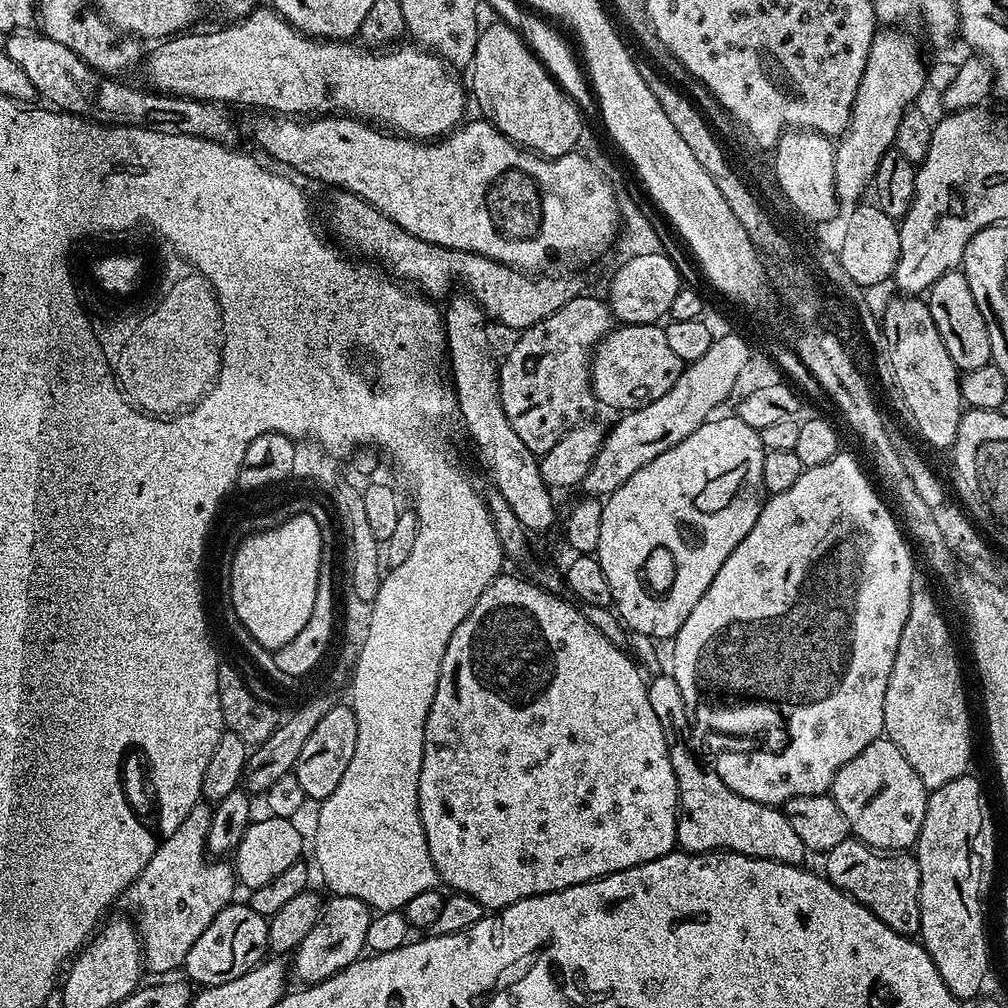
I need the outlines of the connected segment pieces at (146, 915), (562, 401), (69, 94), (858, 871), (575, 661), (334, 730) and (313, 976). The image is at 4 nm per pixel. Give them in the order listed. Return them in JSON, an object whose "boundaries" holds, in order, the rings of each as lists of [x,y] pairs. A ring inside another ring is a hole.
{"boundaries":[[[[207,803],[195,804],[182,818],[182,826],[174,830],[174,834],[163,837],[157,843],[154,858],[146,862],[142,874],[125,890],[122,905],[129,917],[138,919],[140,943],[144,950],[144,963],[149,969],[156,972],[172,972],[183,965],[186,954],[190,954],[190,946],[202,938],[202,930],[214,922],[214,918],[227,904],[233,903],[232,896],[238,889],[238,881],[233,865],[228,862],[217,862],[209,857],[206,849],[208,846],[208,827],[212,821],[212,808]]],[[[581,294],[574,297],[566,306],[562,306],[554,314],[542,318],[534,326],[523,329],[520,336],[512,344],[512,349],[504,356],[504,364],[499,365],[500,374],[500,401],[502,410],[506,410],[510,426],[514,426],[514,434],[530,446],[530,450],[537,454],[543,454],[568,430],[579,424],[585,423],[588,416],[595,408],[598,401],[592,392],[592,369],[590,367],[590,350],[612,331],[614,317],[607,303],[596,296]]],[[[20,28],[17,32],[7,33],[3,40],[3,52],[26,73],[26,78],[30,78],[30,82],[34,82],[37,97],[59,111],[91,120],[93,124],[110,124],[113,128],[145,128],[158,134],[186,134],[213,140],[219,144],[233,143],[236,128],[232,125],[231,118],[224,113],[227,111],[215,102],[189,100],[186,96],[166,96],[152,90],[143,92],[140,88],[131,88],[130,85],[123,84],[123,79],[101,78],[82,57],[74,54],[74,50],[62,46],[62,42],[54,42],[40,30]]],[[[849,838],[838,842],[834,850],[823,853],[823,875],[838,890],[866,906],[890,930],[903,936],[915,937],[920,930],[920,871],[911,851],[881,852]]],[[[501,574],[482,590],[482,598],[474,602],[474,610],[454,630],[450,642],[446,646],[446,654],[442,658],[442,666],[438,674],[438,686],[434,690],[434,702],[430,706],[430,714],[426,718],[424,727],[424,753],[422,754],[422,770],[418,778],[418,806],[420,807],[420,821],[426,834],[426,846],[430,850],[430,858],[436,867],[436,875],[441,881],[444,880],[452,887],[453,893],[461,892],[470,898],[477,900],[485,910],[499,910],[510,906],[519,900],[525,900],[531,896],[541,896],[547,892],[557,892],[570,886],[578,886],[582,882],[597,880],[603,876],[609,876],[615,872],[621,872],[627,868],[636,868],[639,864],[654,862],[662,858],[667,852],[677,847],[676,842],[676,804],[678,802],[678,782],[674,774],[674,766],[670,766],[670,740],[667,740],[666,730],[662,722],[658,722],[658,714],[654,714],[654,706],[650,706],[648,697],[648,686],[637,661],[621,645],[611,644],[593,624],[585,618],[583,611],[575,603],[567,604],[563,595],[547,592],[541,588],[539,583],[528,580],[519,580],[516,576]]],[[[333,703],[318,726],[314,726],[310,738],[306,738],[306,746],[302,746],[302,754],[298,754],[294,769],[309,801],[319,802],[334,794],[338,782],[342,782],[342,774],[346,774],[346,766],[350,766],[350,758],[354,758],[354,746],[358,746],[358,722],[354,710],[347,703]]],[[[332,896],[331,899],[321,907],[318,922],[302,938],[294,955],[290,960],[290,972],[297,976],[304,986],[321,984],[326,978],[338,974],[346,966],[350,966],[355,960],[361,959],[365,951],[366,926],[370,926],[374,912],[366,902],[349,896]]]]}

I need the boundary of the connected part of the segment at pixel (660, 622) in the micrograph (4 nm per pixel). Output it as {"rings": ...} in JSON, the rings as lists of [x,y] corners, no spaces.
{"rings":[[[735,414],[719,416],[705,420],[702,426],[698,426],[698,430],[694,430],[694,434],[682,438],[682,442],[678,442],[674,446],[670,446],[670,450],[658,454],[658,458],[646,462],[646,466],[642,466],[634,474],[630,474],[630,478],[626,478],[626,482],[622,482],[622,486],[618,486],[618,490],[614,490],[611,496],[603,501],[601,530],[594,555],[596,561],[602,566],[602,574],[606,574],[606,582],[610,582],[614,611],[632,632],[646,634],[657,642],[671,641],[678,634],[682,622],[686,622],[686,618],[690,618],[690,610],[694,610],[694,606],[698,606],[698,602],[702,599],[702,594],[706,594],[706,590],[710,590],[710,582],[714,582],[714,574],[718,574],[718,570],[722,570],[722,562],[726,562],[726,558],[730,558],[734,546],[738,546],[738,542],[742,542],[742,538],[746,538],[746,534],[750,534],[750,526],[754,526],[754,522],[758,522],[758,514],[766,499],[762,482],[762,462],[765,450],[760,441],[759,431],[746,426],[746,422],[742,422]]]}

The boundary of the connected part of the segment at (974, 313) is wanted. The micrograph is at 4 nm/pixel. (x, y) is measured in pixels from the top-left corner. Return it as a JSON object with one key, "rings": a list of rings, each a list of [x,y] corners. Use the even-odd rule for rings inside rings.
{"rings":[[[953,270],[942,274],[942,278],[934,281],[928,289],[926,303],[930,318],[934,318],[934,326],[938,326],[938,334],[942,334],[942,342],[946,342],[946,350],[961,373],[973,372],[992,363],[986,318],[982,318],[978,311],[978,302],[974,302],[974,294],[970,294],[970,282],[966,282],[963,271]]]}

